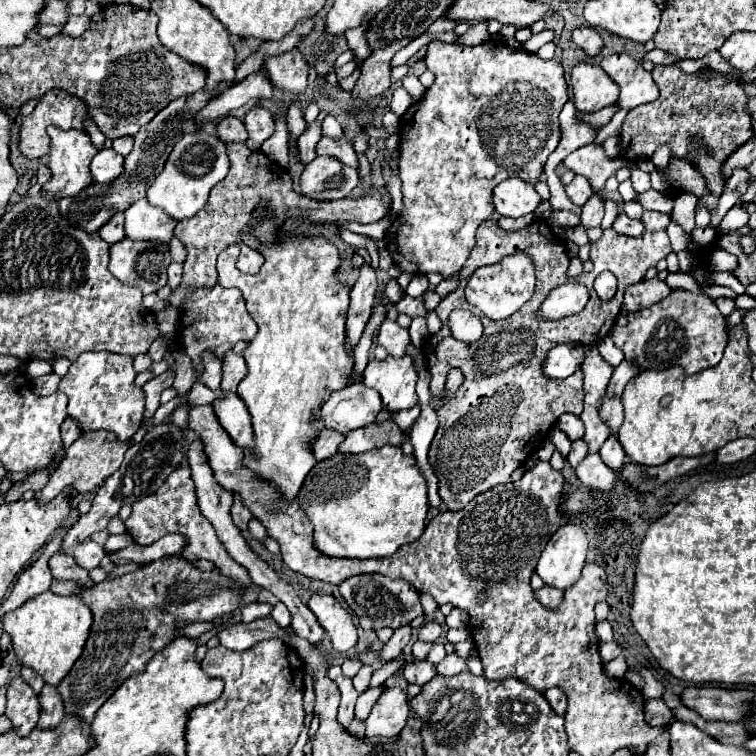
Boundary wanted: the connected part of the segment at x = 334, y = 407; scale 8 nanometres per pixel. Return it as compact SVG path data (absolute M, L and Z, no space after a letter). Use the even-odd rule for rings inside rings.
M349 384L345 390L333 392L323 404L321 420L327 428L347 434L373 424L381 408L381 396L373 388L367 388L365 384Z

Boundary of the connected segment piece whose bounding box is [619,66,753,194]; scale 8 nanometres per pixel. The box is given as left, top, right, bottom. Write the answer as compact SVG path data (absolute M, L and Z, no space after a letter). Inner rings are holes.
M655 66L653 80L659 86L659 98L655 102L641 104L627 114L619 138L621 158L633 162L649 160L655 148L663 142L669 142L673 156L681 158L687 154L689 138L695 138L697 142L705 142L709 146L709 152L693 154L691 160L707 178L709 190L713 194L721 194L725 184L721 166L725 164L725 158L729 158L733 150L753 138L751 118L745 110L747 96L743 88L737 82L727 82L721 76L713 76L711 80L699 80L695 74L685 74L677 66Z

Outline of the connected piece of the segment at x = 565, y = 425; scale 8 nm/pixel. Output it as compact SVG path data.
M563 414L563 416L559 418L557 426L569 436L571 442L583 438L583 434L585 434L585 426L583 426L581 418L579 418L579 416L573 416L573 414Z

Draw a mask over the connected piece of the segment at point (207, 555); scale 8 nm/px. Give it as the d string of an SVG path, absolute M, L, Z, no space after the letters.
M175 470L173 474L169 474L165 484L157 492L135 502L131 516L125 520L125 528L131 534L131 538L141 546L149 546L169 532L183 534L187 538L187 544L181 550L183 558L212 561L223 575L233 579L244 589L248 589L252 584L247 570L229 556L225 546L219 542L213 526L201 514L197 506L197 498L195 498L195 484L191 478L191 470Z

